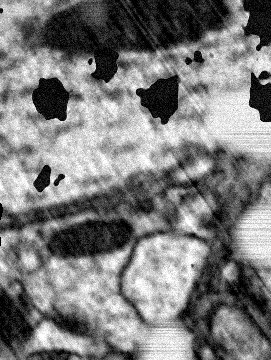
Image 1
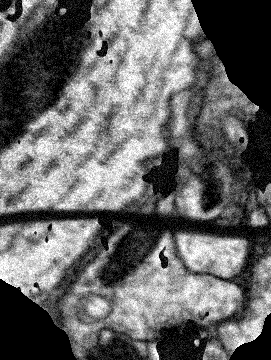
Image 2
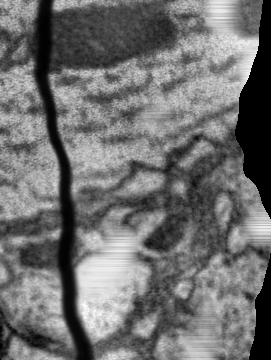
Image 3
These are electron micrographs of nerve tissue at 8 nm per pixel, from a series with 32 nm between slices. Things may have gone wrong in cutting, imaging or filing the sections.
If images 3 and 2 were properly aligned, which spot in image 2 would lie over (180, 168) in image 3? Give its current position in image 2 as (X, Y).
(177, 135)

